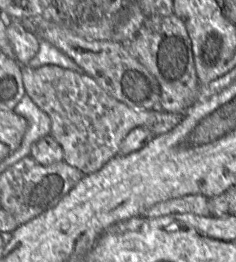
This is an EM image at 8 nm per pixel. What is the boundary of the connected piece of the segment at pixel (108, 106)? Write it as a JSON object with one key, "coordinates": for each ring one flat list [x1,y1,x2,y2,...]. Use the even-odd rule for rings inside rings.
{"coordinates":[[56,65,22,66,22,80,26,95,50,117,50,134,63,149,63,161,85,175,97,172,118,155,121,142,132,129,146,127,159,136,171,131,183,118,163,110,130,108,111,97,87,74]]}

